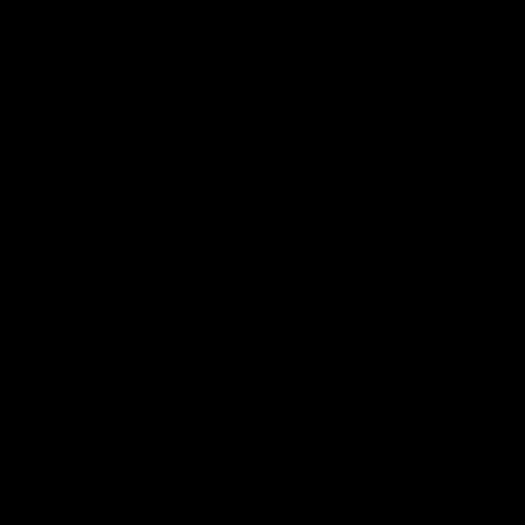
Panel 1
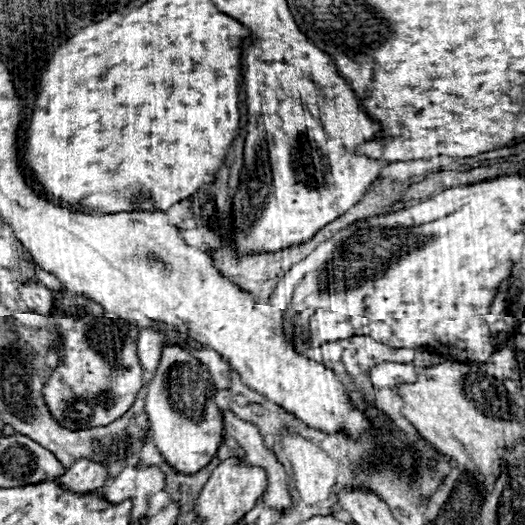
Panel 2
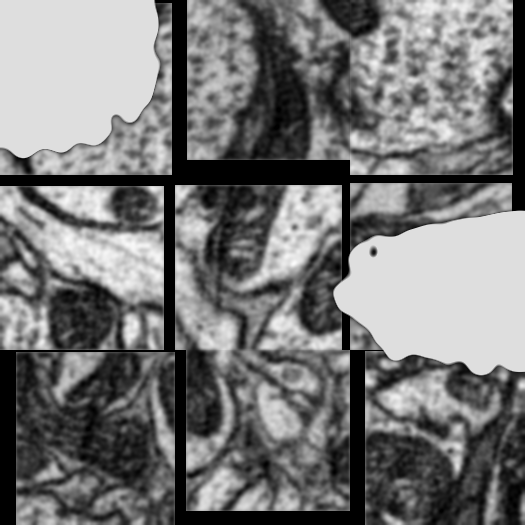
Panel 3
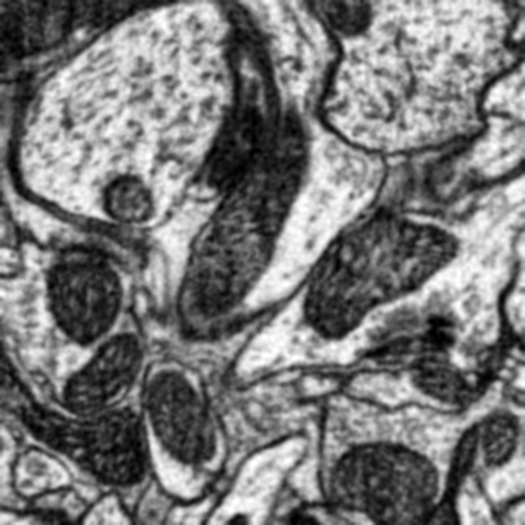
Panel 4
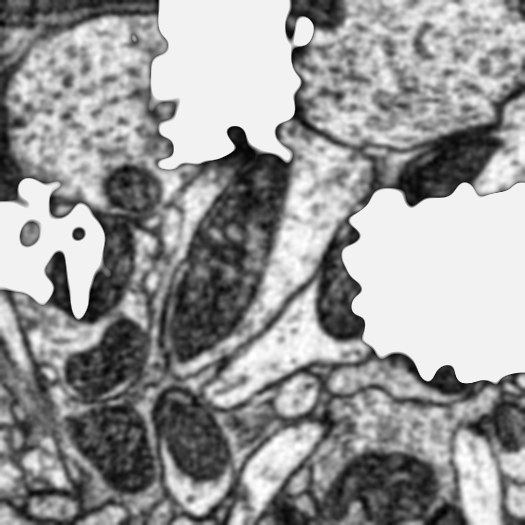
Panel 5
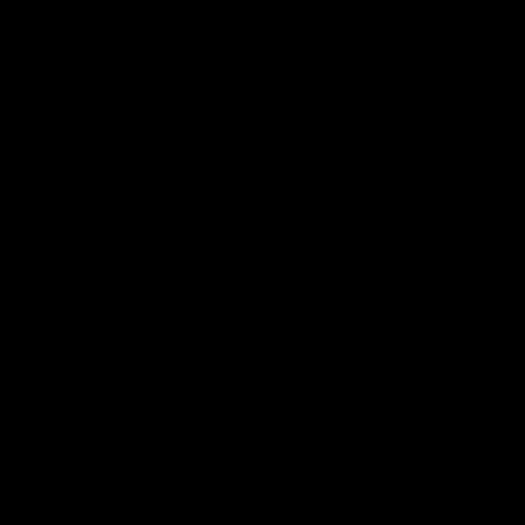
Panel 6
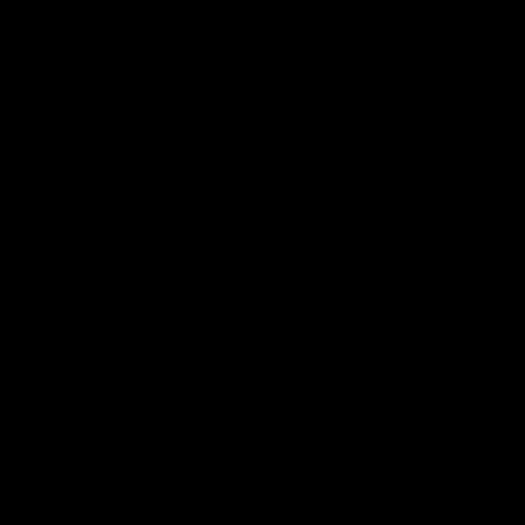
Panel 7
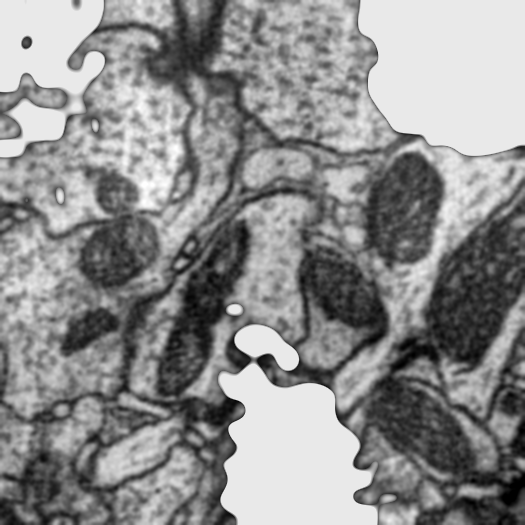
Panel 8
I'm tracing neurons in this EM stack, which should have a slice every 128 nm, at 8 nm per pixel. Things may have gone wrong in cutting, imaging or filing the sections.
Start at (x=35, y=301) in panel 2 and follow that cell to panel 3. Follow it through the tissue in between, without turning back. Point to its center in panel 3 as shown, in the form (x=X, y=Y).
(x=15, y=275)

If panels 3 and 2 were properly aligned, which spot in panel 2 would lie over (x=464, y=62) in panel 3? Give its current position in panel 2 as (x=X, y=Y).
(x=464, y=71)

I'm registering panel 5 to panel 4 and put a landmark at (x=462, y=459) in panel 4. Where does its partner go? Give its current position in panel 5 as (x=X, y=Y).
(x=472, y=455)

